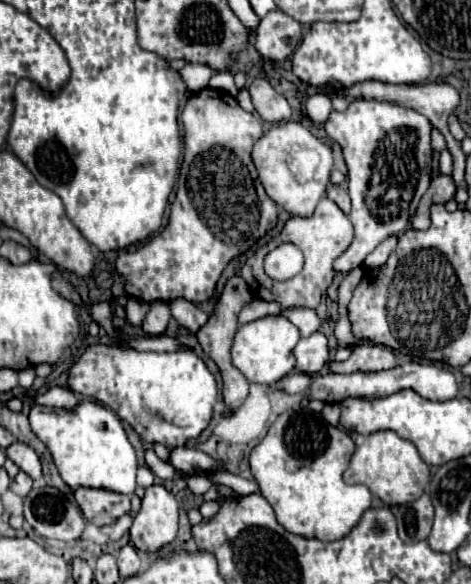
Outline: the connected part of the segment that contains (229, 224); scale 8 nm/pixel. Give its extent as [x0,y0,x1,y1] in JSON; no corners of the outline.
[117,87,277,303]

